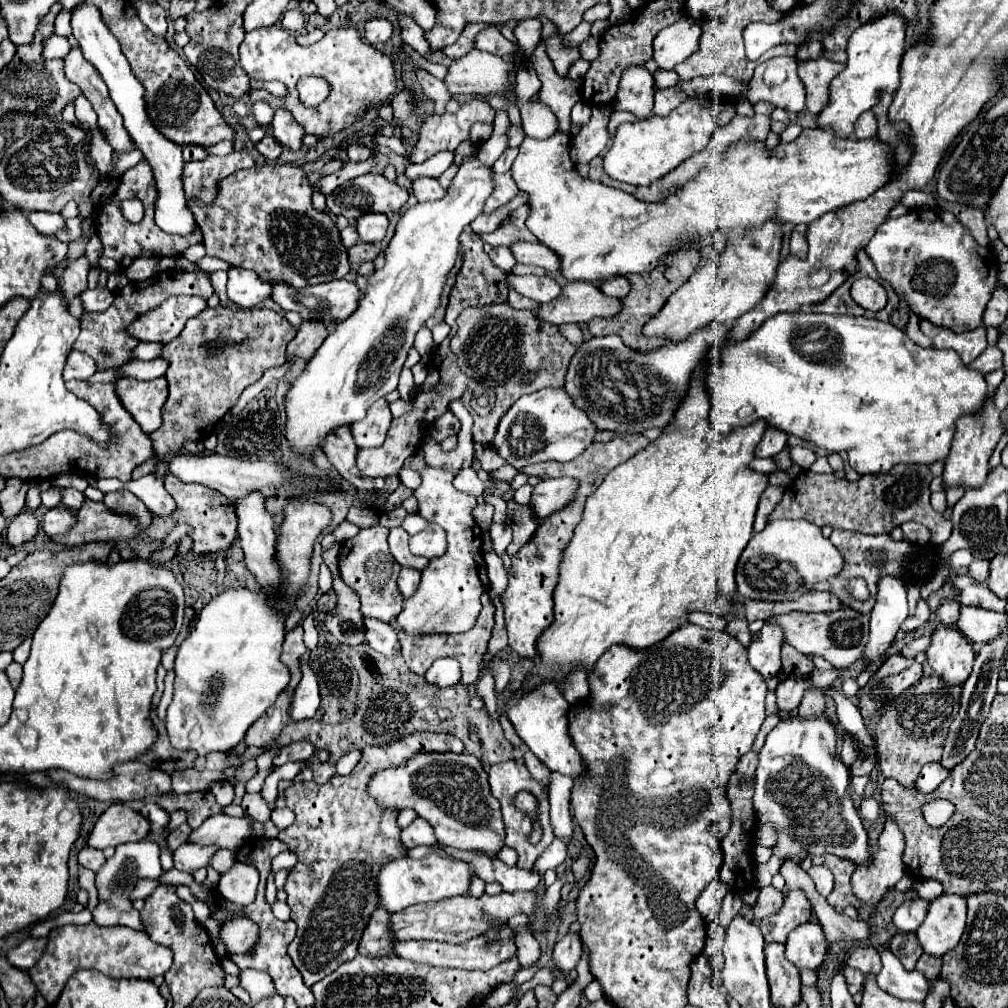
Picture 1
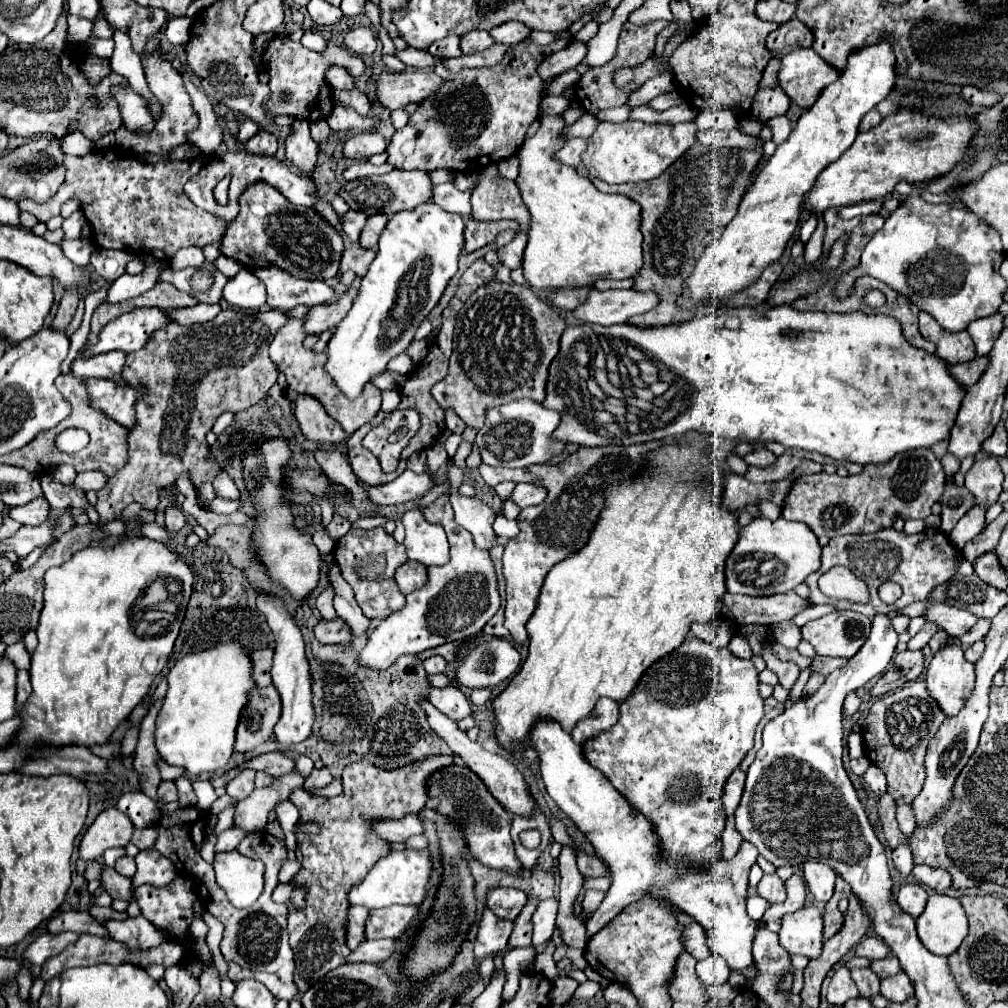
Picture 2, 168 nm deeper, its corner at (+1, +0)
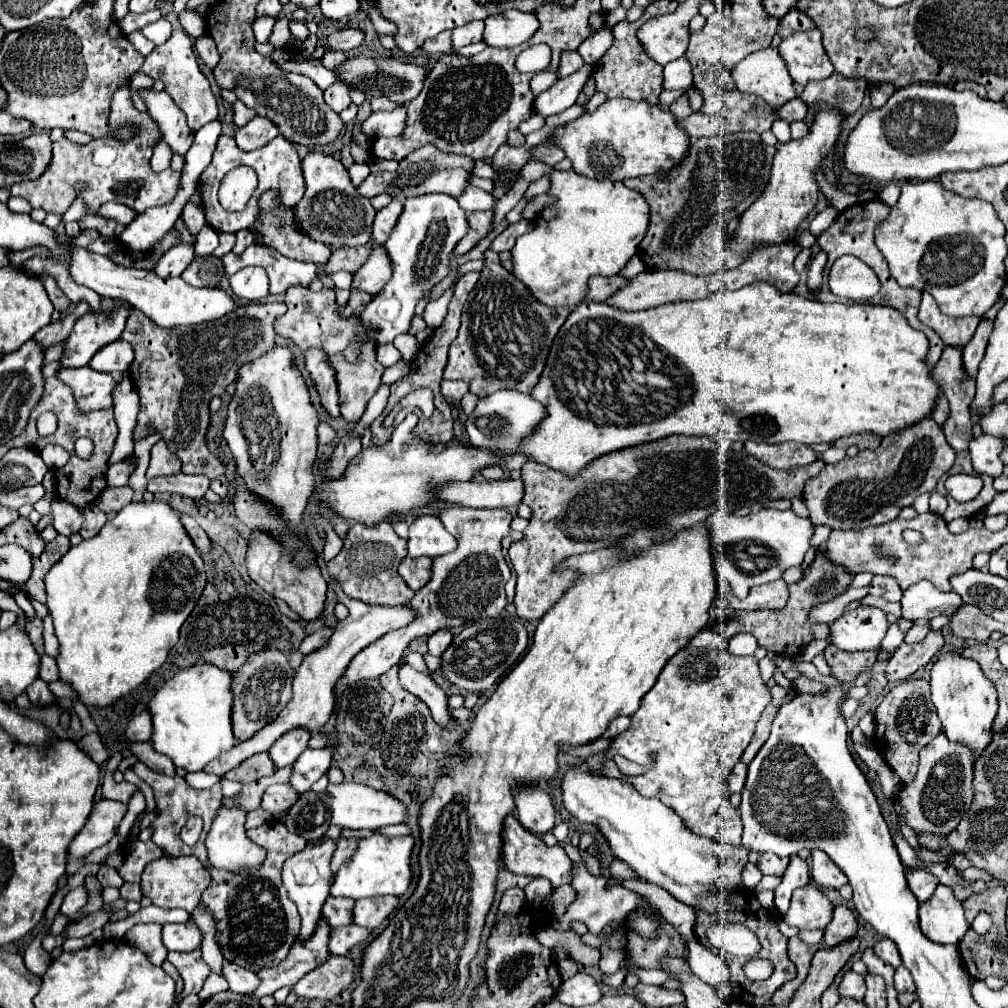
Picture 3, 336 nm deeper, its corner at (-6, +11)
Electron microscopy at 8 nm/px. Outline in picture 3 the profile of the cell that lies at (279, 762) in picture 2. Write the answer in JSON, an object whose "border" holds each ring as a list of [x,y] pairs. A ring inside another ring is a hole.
{"border":[[[259,753],[255,757],[249,757],[247,761],[243,761],[243,765],[237,765],[235,769],[227,771],[223,775],[223,779],[229,779],[229,781],[239,781],[239,783],[251,783],[251,781],[257,781],[265,775],[273,775],[275,773],[275,767],[269,759],[267,753]]]}

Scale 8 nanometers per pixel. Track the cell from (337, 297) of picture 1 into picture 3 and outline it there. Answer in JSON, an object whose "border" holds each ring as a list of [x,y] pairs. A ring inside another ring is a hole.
{"border":[[[251,245],[241,255],[227,253],[225,257],[221,257],[221,261],[225,265],[227,277],[247,265],[265,267],[269,275],[269,291],[275,295],[285,293],[291,285],[309,287],[309,283],[317,277],[317,265],[287,259],[279,251],[265,245]]]}

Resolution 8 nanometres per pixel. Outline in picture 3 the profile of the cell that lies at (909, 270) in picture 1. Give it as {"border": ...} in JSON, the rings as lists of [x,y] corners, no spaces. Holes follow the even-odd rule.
{"border":[[[907,181],[907,183],[901,185],[901,197],[899,197],[897,205],[891,209],[889,217],[887,217],[883,223],[877,225],[877,229],[875,229],[875,245],[877,245],[879,251],[883,253],[885,261],[889,263],[889,271],[891,271],[891,275],[899,281],[899,285],[903,285],[903,287],[917,287],[917,289],[921,289],[921,291],[931,293],[931,295],[935,297],[941,313],[945,313],[945,315],[949,315],[949,317],[967,317],[967,315],[979,315],[979,317],[981,317],[981,315],[985,315],[985,313],[995,305],[995,301],[999,299],[1001,289],[1003,289],[1003,285],[1005,285],[1005,279],[1007,279],[1007,275],[1005,275],[1005,265],[1003,265],[1003,259],[1007,257],[1007,245],[1005,245],[1005,239],[1003,239],[1003,237],[1005,237],[1005,227],[1003,227],[1003,223],[1001,223],[999,219],[995,219],[995,217],[997,217],[997,215],[995,215],[993,207],[991,207],[987,201],[965,199],[965,197],[961,197],[961,195],[955,195],[955,193],[943,189],[943,185],[941,185],[939,181],[921,181],[921,183],[909,183],[909,181]]]}

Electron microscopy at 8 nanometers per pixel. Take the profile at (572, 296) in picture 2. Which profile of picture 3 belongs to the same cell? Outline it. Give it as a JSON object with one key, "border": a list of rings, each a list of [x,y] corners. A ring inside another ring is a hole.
{"border":[[[613,275],[613,277],[591,277],[589,279],[589,301],[607,301],[615,291],[625,287],[629,283],[627,277]]]}

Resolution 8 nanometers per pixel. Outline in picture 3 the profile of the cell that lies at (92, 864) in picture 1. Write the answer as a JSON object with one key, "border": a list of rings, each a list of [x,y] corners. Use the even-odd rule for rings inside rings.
{"border":[[[123,883],[123,887],[119,889],[119,893],[121,893],[121,899],[125,899],[125,901],[137,901],[137,903],[141,903],[141,899],[143,899],[141,889],[139,889],[137,883]]]}

